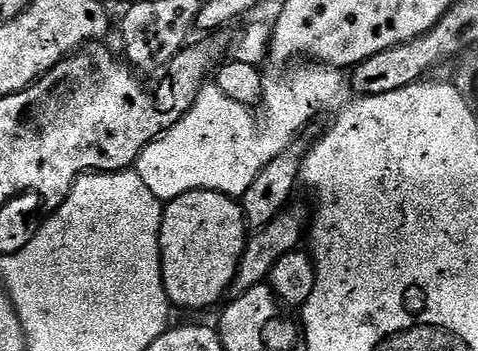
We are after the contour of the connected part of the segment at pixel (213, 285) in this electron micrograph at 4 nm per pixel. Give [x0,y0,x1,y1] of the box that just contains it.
[161,190,247,310]

